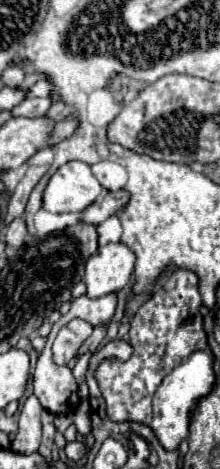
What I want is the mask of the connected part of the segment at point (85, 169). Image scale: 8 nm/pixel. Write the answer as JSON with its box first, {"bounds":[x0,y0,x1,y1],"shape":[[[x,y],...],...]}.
{"bounds":[42,160,104,212],"shape":[[[72,160],[52,174],[42,194],[42,206],[50,212],[82,212],[86,206],[96,202],[102,192],[104,188],[92,174],[90,166]]]}

